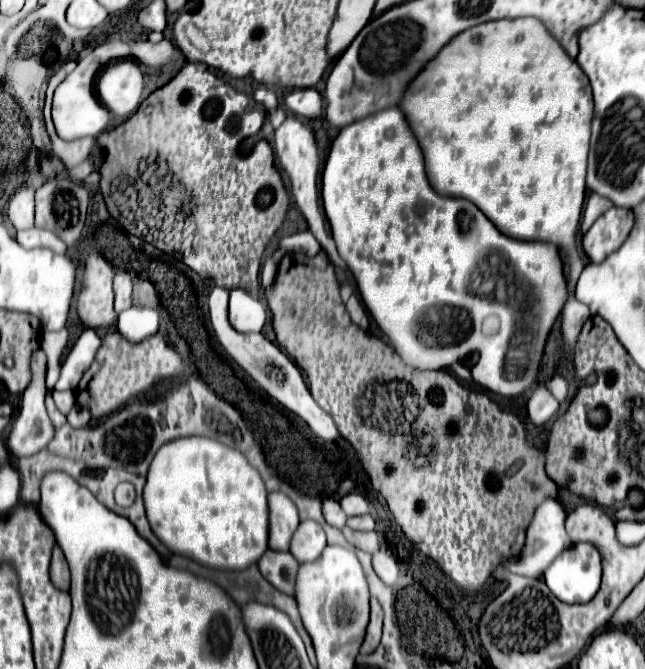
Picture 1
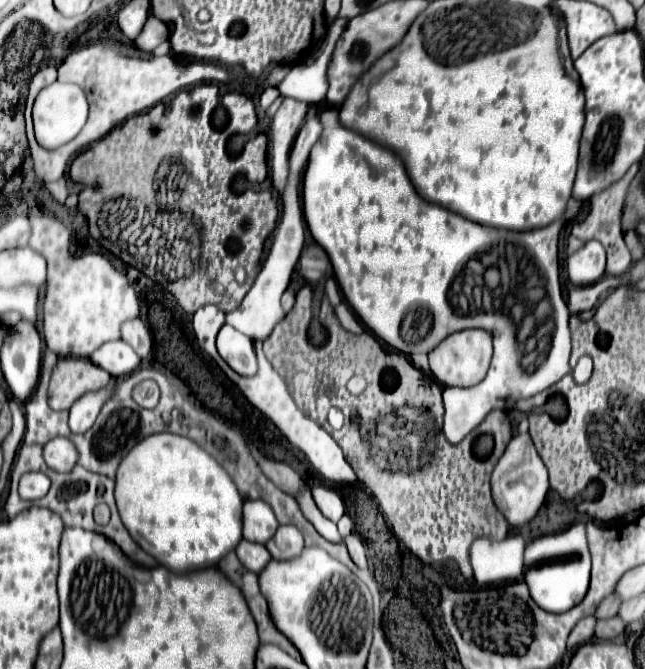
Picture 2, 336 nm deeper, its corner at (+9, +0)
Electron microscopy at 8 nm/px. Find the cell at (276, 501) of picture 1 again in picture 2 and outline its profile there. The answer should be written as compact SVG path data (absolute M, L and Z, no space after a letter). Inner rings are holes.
M245 500L243 504L243 538L265 544L277 532L279 522L271 506L263 500Z

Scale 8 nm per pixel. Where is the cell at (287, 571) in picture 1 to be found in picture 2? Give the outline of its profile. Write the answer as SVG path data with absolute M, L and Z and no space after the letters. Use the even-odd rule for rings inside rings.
M241 540L241 544L237 546L235 552L237 552L241 564L243 564L247 570L257 572L257 574L259 574L259 572L267 566L267 562L271 560L271 554L269 554L269 550L267 550L263 544L253 544L253 542L249 542L249 540Z

